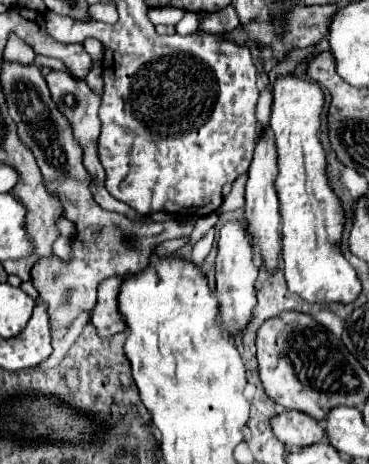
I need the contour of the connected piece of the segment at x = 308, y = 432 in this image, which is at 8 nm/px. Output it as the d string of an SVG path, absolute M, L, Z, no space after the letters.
M283 410L271 418L271 428L275 436L285 446L309 446L325 436L319 422L299 410Z

